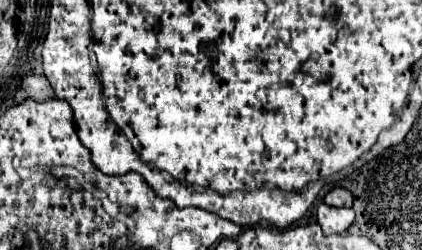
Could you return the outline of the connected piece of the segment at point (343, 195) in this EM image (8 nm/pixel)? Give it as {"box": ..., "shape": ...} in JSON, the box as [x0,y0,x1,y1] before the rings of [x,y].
{"box":[324,189,352,207],"shape":[[[332,189],[330,193],[326,193],[324,203],[330,207],[352,207],[352,193],[346,189]]]}

